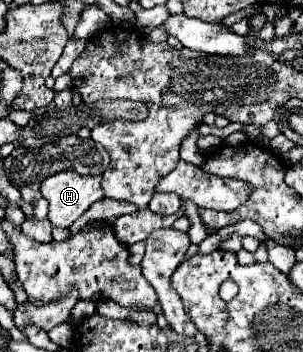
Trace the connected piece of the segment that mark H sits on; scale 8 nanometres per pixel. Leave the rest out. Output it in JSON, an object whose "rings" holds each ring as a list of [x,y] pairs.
{"rings":[[[61,171],[41,183],[41,195],[49,201],[49,221],[53,227],[69,227],[91,203],[103,199],[101,177]]]}

